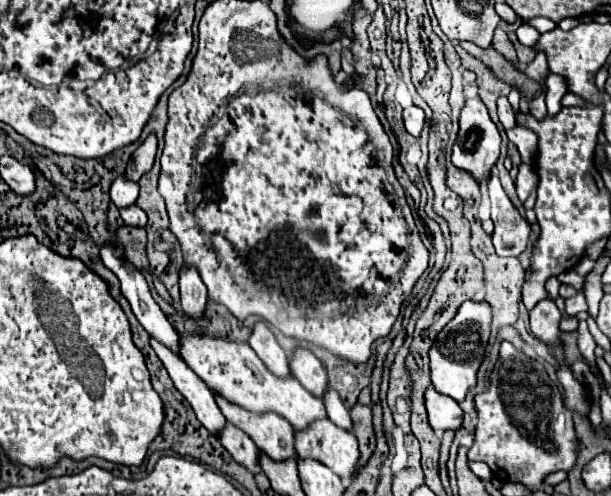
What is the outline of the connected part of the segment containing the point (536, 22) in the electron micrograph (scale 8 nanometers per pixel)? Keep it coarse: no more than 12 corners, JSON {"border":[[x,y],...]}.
{"border":[[546,17],[522,19],[540,35],[556,29],[556,23]]}

